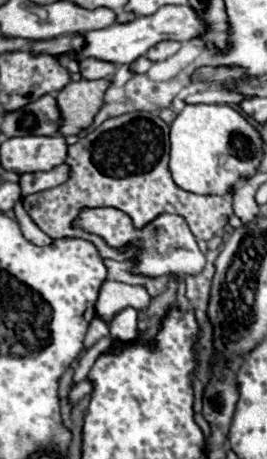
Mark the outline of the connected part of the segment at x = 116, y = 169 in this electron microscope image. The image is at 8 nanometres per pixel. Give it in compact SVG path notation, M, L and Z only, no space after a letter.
M134 111L108 119L68 147L66 163L72 169L70 179L54 189L28 195L22 201L24 209L48 237L86 239L94 243L102 259L124 261L134 255L134 249L124 253L112 251L112 247L108 247L98 235L74 229L72 219L76 219L82 207L116 207L128 213L136 227L144 227L160 213L178 213L186 219L198 241L208 241L228 223L228 217L232 215L232 195L194 195L180 189L170 177L168 151L168 125L158 115Z

